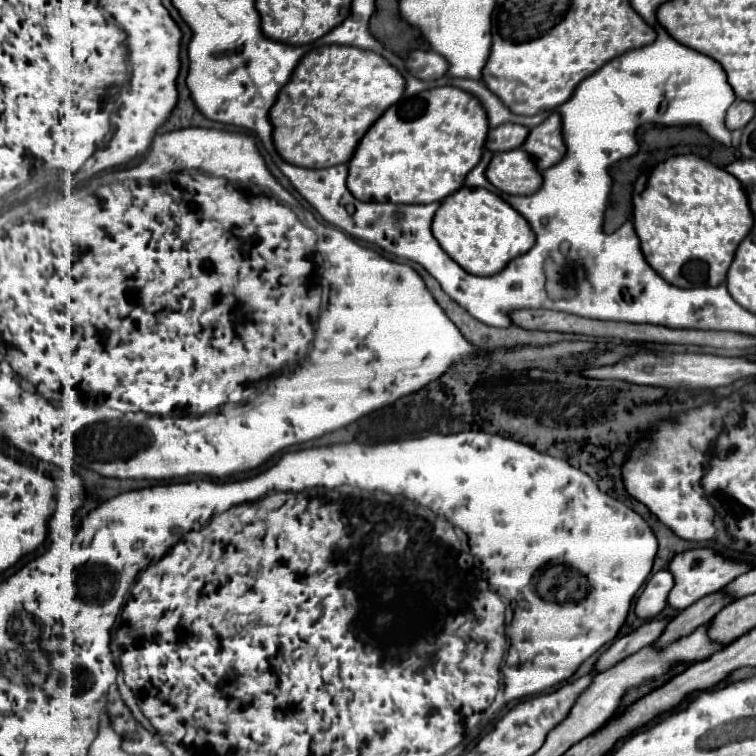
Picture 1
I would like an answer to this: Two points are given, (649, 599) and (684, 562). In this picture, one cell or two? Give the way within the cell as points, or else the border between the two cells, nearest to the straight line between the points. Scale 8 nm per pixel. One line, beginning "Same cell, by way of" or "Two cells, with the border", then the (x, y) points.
Two cells, with the border (667, 569), (672, 573), (672, 576), (674, 577), (674, 587), (672, 588), (670, 595), (668, 596), (667, 604)

